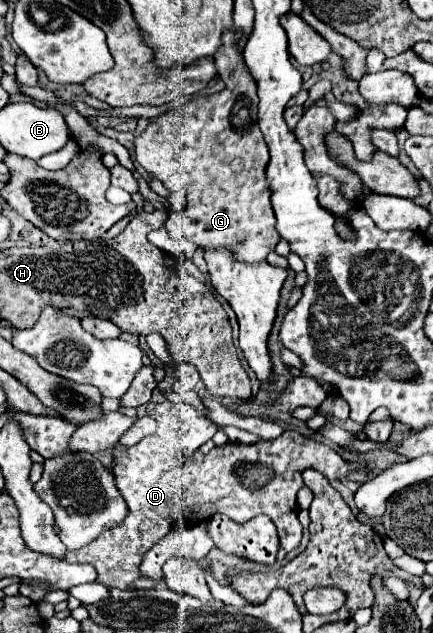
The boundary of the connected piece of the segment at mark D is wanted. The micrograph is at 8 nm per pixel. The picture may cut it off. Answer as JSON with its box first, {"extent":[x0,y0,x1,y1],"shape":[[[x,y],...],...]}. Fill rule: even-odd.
{"extent":[66,429,352,589],"shape":[[[294,429],[284,431],[280,437],[276,437],[272,441],[258,441],[254,447],[230,443],[230,445],[224,445],[224,447],[214,447],[208,455],[202,455],[198,451],[192,457],[182,459],[182,461],[176,461],[170,467],[168,467],[168,457],[160,457],[158,451],[156,451],[156,443],[150,441],[150,439],[152,437],[142,439],[136,447],[130,447],[126,451],[126,455],[124,453],[120,455],[118,451],[114,453],[116,459],[118,459],[118,465],[116,465],[116,471],[114,471],[116,473],[116,487],[118,487],[120,495],[124,497],[124,501],[128,505],[126,519],[120,525],[104,531],[90,545],[86,545],[86,547],[82,547],[78,551],[68,551],[66,553],[66,559],[72,561],[72,563],[90,563],[90,565],[94,565],[96,571],[98,571],[98,583],[102,583],[106,587],[128,589],[140,577],[142,555],[150,547],[154,547],[156,541],[160,541],[170,531],[170,527],[172,527],[170,517],[176,517],[176,519],[180,519],[184,523],[194,523],[194,521],[206,521],[206,519],[210,519],[216,513],[224,513],[230,519],[234,519],[238,523],[244,523],[244,521],[248,521],[248,519],[252,519],[256,515],[268,515],[277,527],[278,537],[280,537],[282,547],[286,551],[292,551],[300,543],[300,539],[302,539],[302,525],[298,521],[298,503],[296,503],[296,493],[298,493],[300,487],[304,487],[302,471],[304,469],[316,469],[324,477],[336,477],[336,479],[340,479],[340,477],[346,477],[350,473],[350,469],[352,469],[328,445],[324,445],[320,441],[314,441],[314,439],[308,439],[308,437],[300,435]],[[188,493],[190,495],[198,495],[198,499],[192,501],[196,505],[192,505],[190,511],[184,505],[184,503],[188,503],[184,499]]]}

